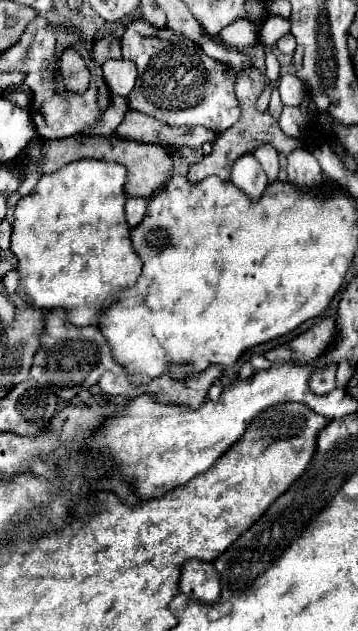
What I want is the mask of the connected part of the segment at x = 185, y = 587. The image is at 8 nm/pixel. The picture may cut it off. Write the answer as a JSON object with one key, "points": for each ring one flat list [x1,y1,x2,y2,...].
{"points":[[187,560,181,566,181,576,179,576,179,592,185,596,205,602,205,604,215,604,219,600,219,572,211,562,203,560]]}

